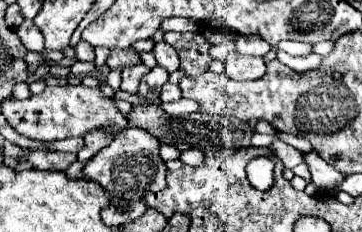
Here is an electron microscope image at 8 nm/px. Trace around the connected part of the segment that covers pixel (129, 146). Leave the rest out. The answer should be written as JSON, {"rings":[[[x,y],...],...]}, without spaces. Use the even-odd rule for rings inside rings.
{"rings":[[[123,129],[119,137],[101,149],[83,167],[85,179],[91,179],[107,189],[111,197],[121,197],[127,201],[143,201],[149,191],[161,191],[165,187],[167,165],[159,157],[159,141],[145,133],[143,129]]]}

